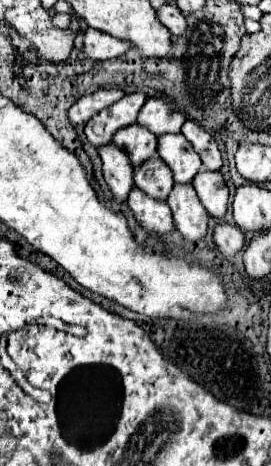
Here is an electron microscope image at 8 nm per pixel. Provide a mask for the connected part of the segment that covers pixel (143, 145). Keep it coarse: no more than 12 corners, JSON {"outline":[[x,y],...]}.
{"outline":[[138,124],[118,130],[112,142],[134,170],[156,156],[156,136]]}

